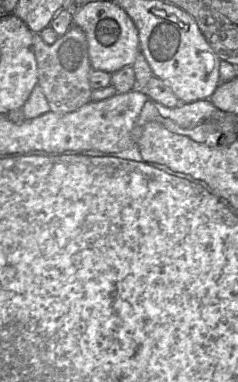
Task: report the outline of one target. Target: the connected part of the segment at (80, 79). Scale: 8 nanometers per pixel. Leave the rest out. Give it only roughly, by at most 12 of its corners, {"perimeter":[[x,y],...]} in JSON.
{"perimeter":[[33,33],[37,84],[50,111],[92,100],[87,38]]}

